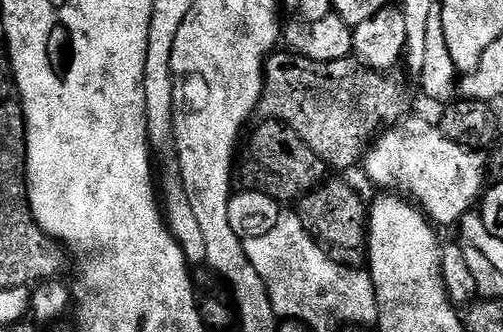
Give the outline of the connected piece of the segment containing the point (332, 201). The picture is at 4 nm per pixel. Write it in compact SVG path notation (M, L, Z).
M324 183L318 190L302 197L297 204L297 215L332 260L349 268L359 268L368 263L369 208L349 185L331 183Z

